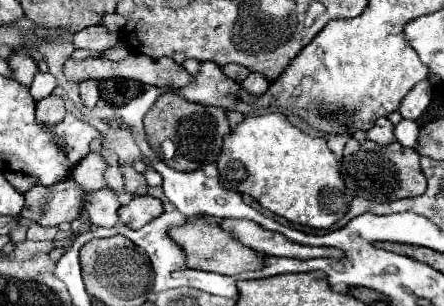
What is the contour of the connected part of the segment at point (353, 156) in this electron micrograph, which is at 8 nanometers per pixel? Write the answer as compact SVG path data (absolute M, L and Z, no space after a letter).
M351 137L343 151L343 181L353 195L361 195L369 201L397 201L405 197L417 197L427 189L427 179L419 169L419 153L415 149L403 147L397 141L381 147L373 141L359 141Z

